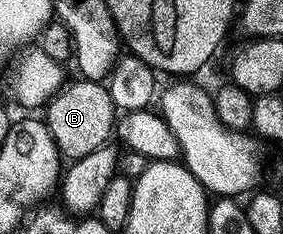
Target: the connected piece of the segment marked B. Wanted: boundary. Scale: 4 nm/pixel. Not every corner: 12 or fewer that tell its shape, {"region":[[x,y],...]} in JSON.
{"region":[[69,79],[46,105],[65,161],[113,139],[107,83]]}

